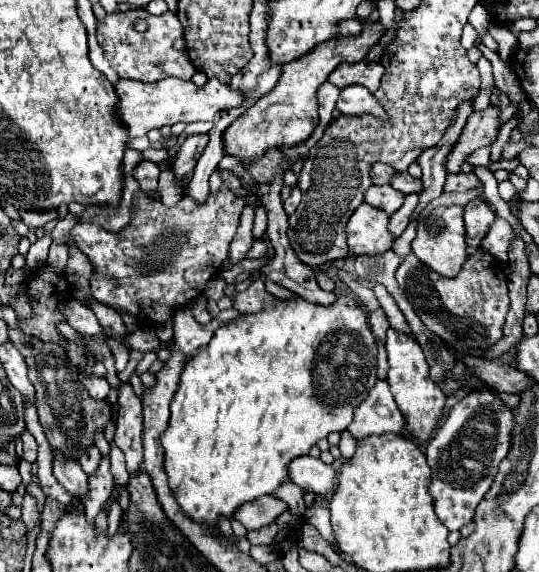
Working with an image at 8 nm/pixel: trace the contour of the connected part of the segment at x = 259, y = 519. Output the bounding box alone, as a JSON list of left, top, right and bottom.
[234,495,288,529]

